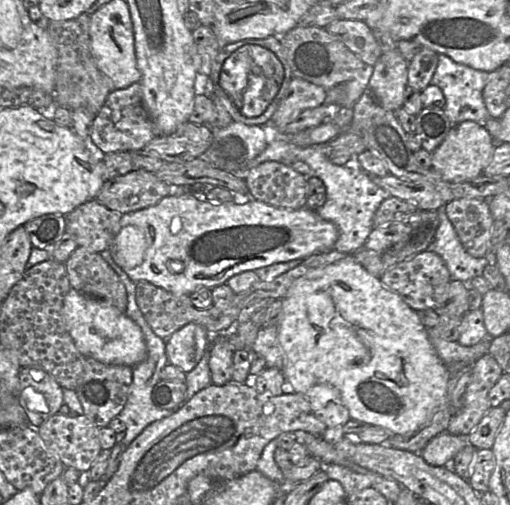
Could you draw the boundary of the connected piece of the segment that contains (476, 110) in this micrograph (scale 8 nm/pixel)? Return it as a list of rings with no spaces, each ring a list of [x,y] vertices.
[[[438,54],[438,64],[431,84],[442,90],[445,97],[444,112],[454,126],[464,121],[474,121],[484,127],[484,123],[491,117],[482,95],[488,74],[488,72],[456,63],[447,55]]]

